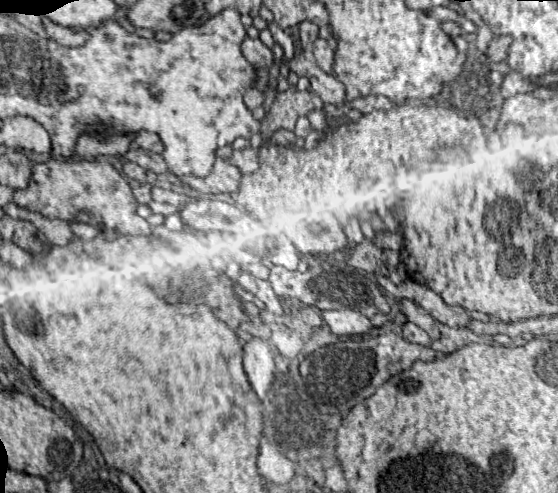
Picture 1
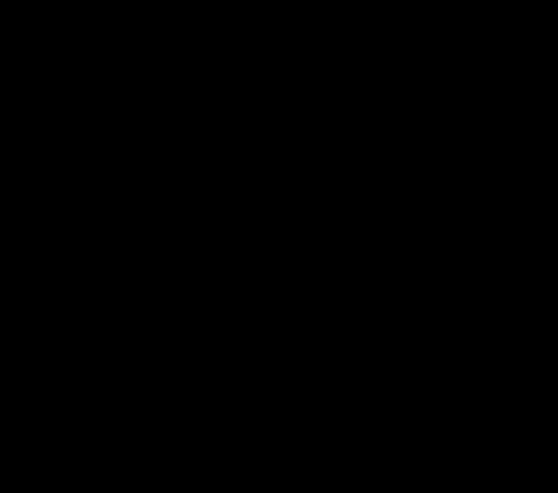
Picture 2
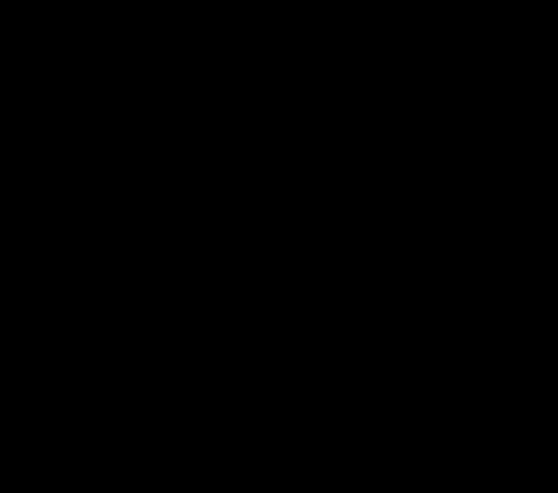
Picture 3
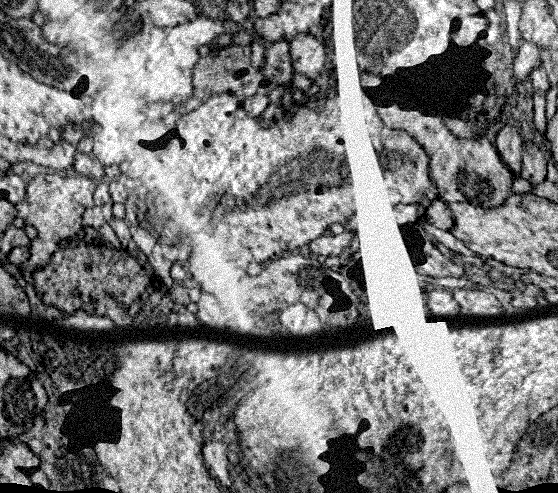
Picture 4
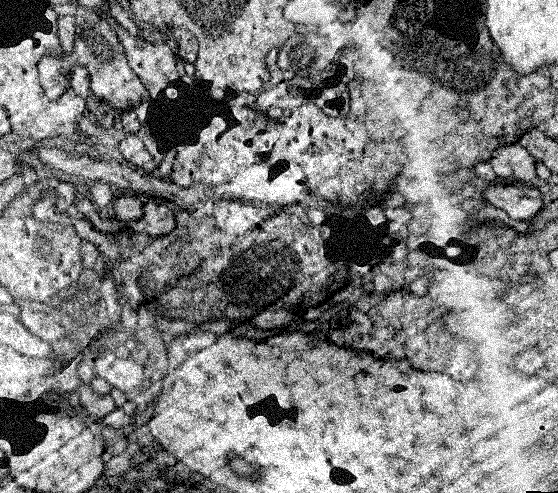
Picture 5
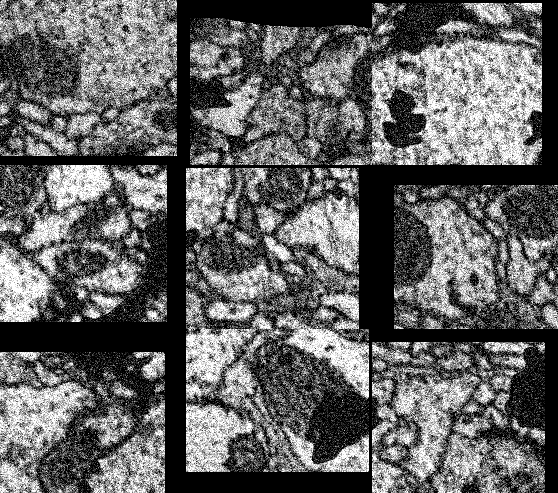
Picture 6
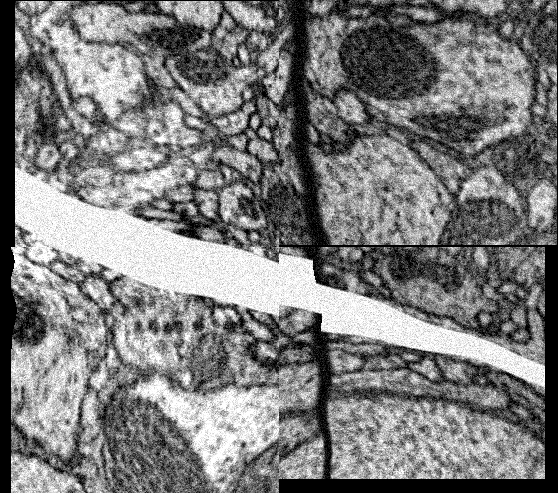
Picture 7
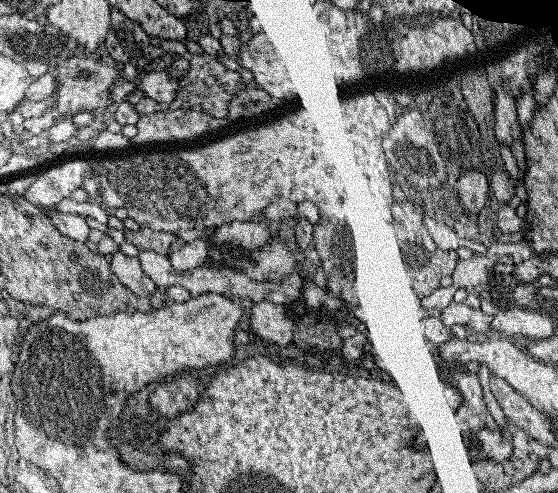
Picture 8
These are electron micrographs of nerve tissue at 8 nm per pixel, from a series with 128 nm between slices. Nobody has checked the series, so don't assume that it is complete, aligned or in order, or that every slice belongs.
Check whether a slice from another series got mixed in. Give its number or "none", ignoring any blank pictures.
5

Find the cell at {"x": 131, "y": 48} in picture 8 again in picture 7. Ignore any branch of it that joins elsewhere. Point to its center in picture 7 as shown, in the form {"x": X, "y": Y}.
{"x": 226, "y": 40}

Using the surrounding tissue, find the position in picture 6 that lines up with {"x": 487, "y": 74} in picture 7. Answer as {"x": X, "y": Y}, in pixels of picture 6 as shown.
{"x": 464, "y": 251}

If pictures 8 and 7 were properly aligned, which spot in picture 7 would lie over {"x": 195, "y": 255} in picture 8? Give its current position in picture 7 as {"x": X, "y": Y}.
{"x": 305, "y": 327}

